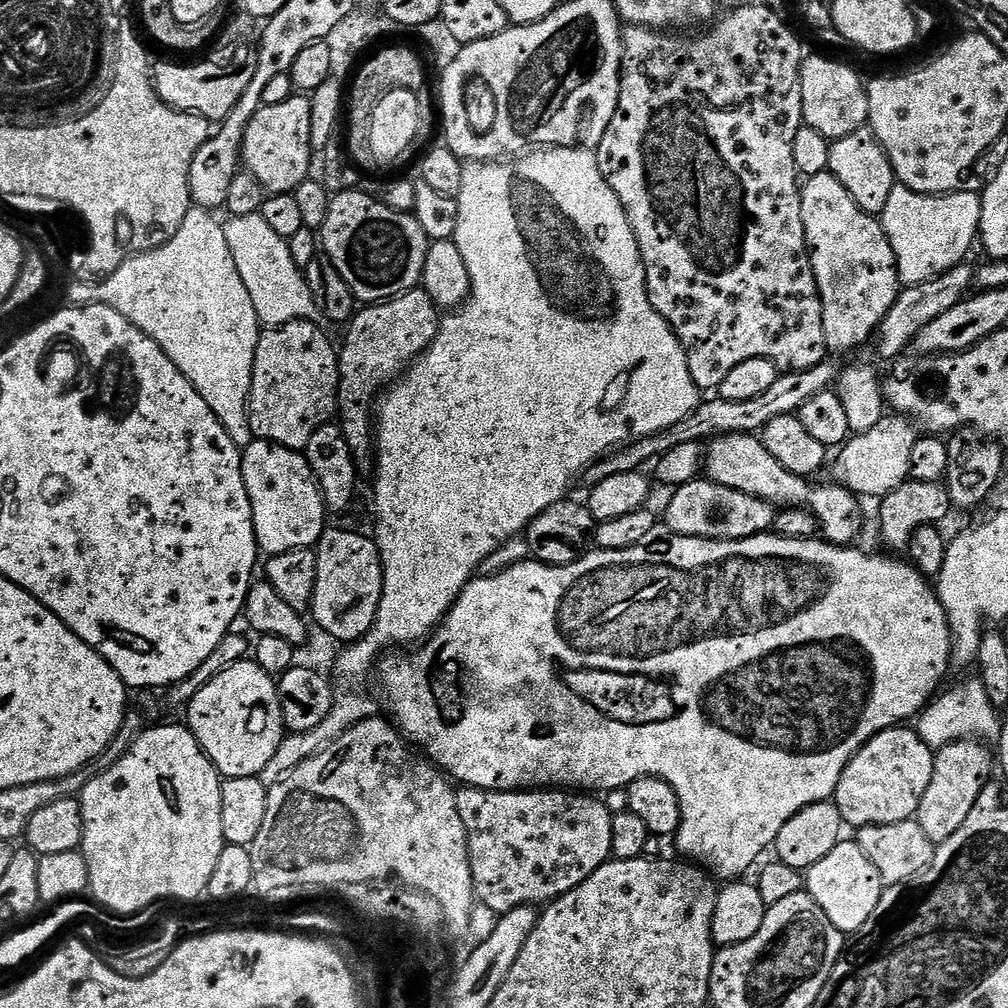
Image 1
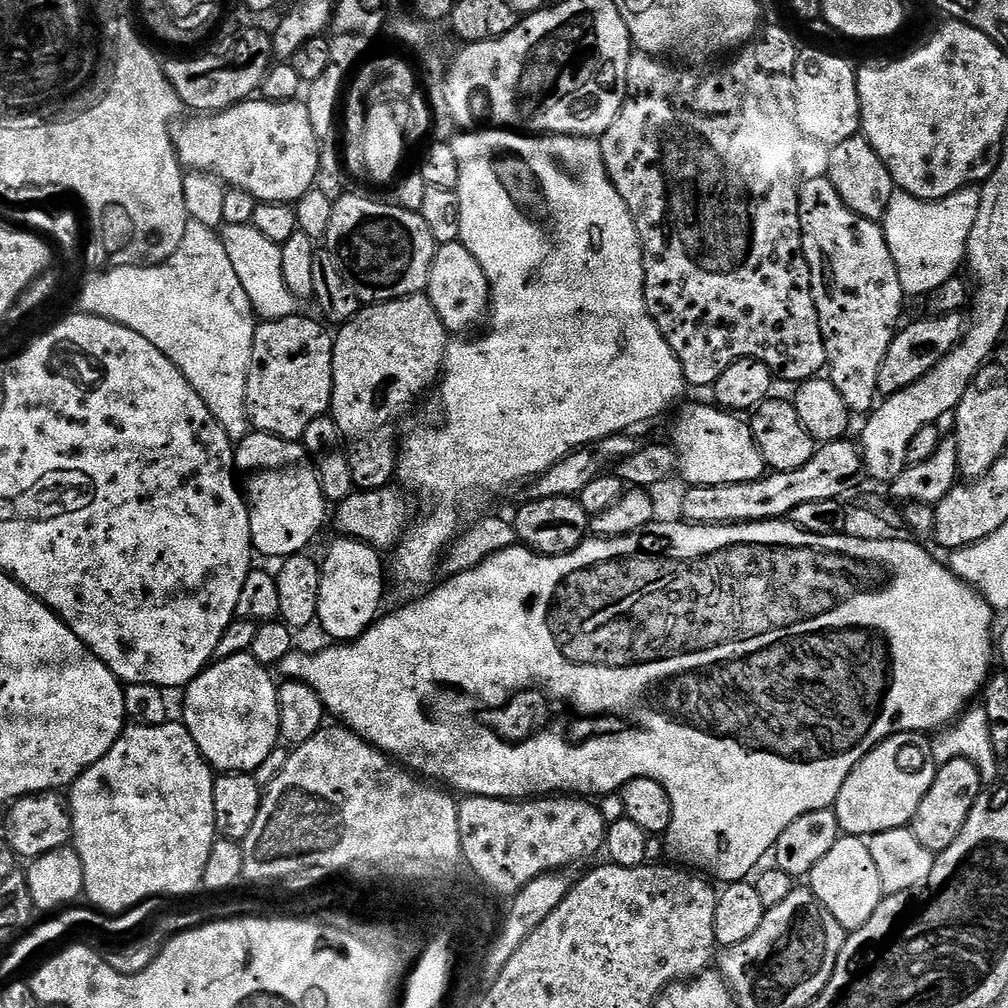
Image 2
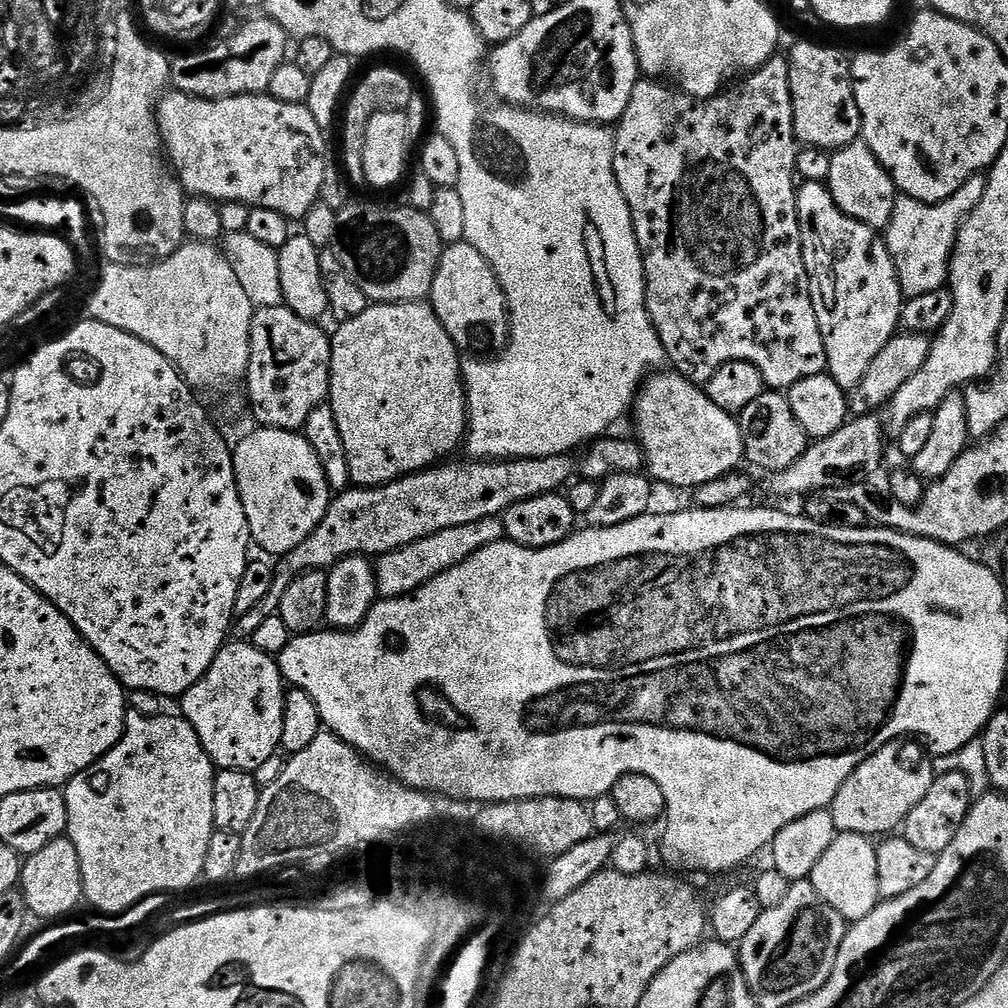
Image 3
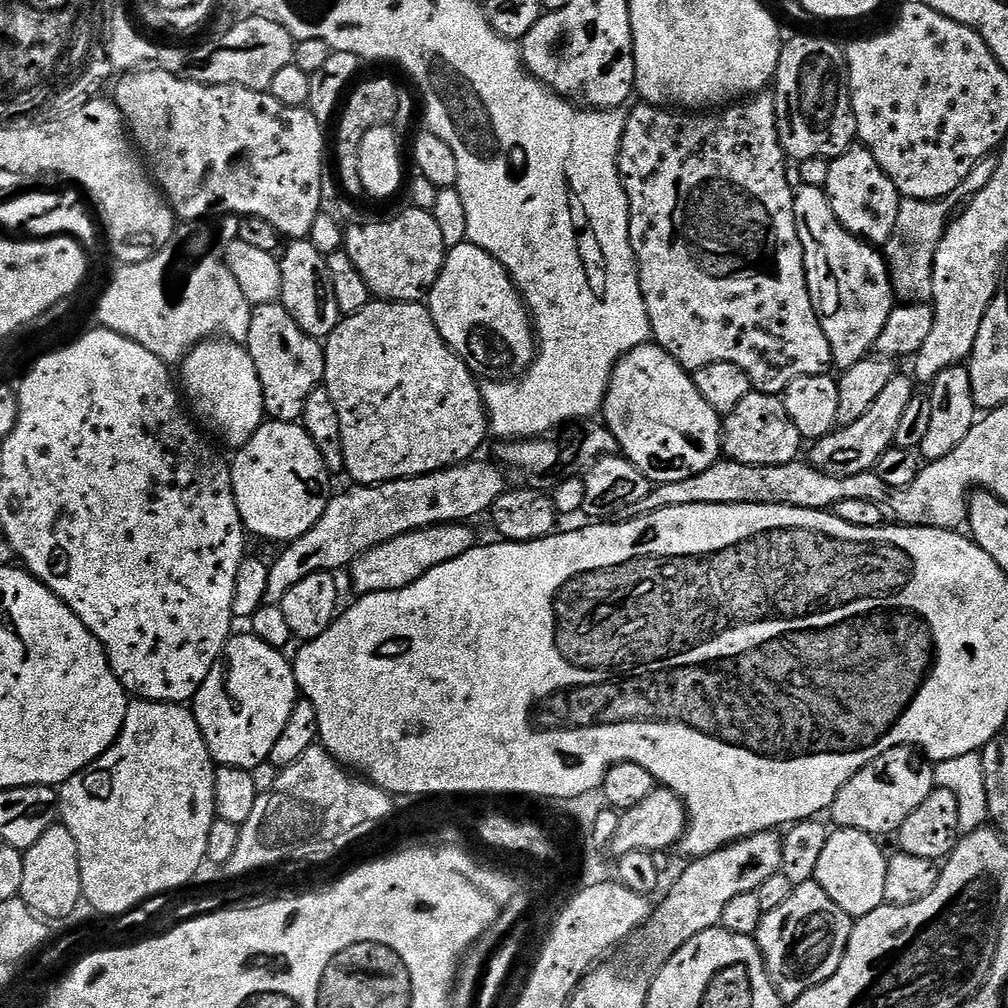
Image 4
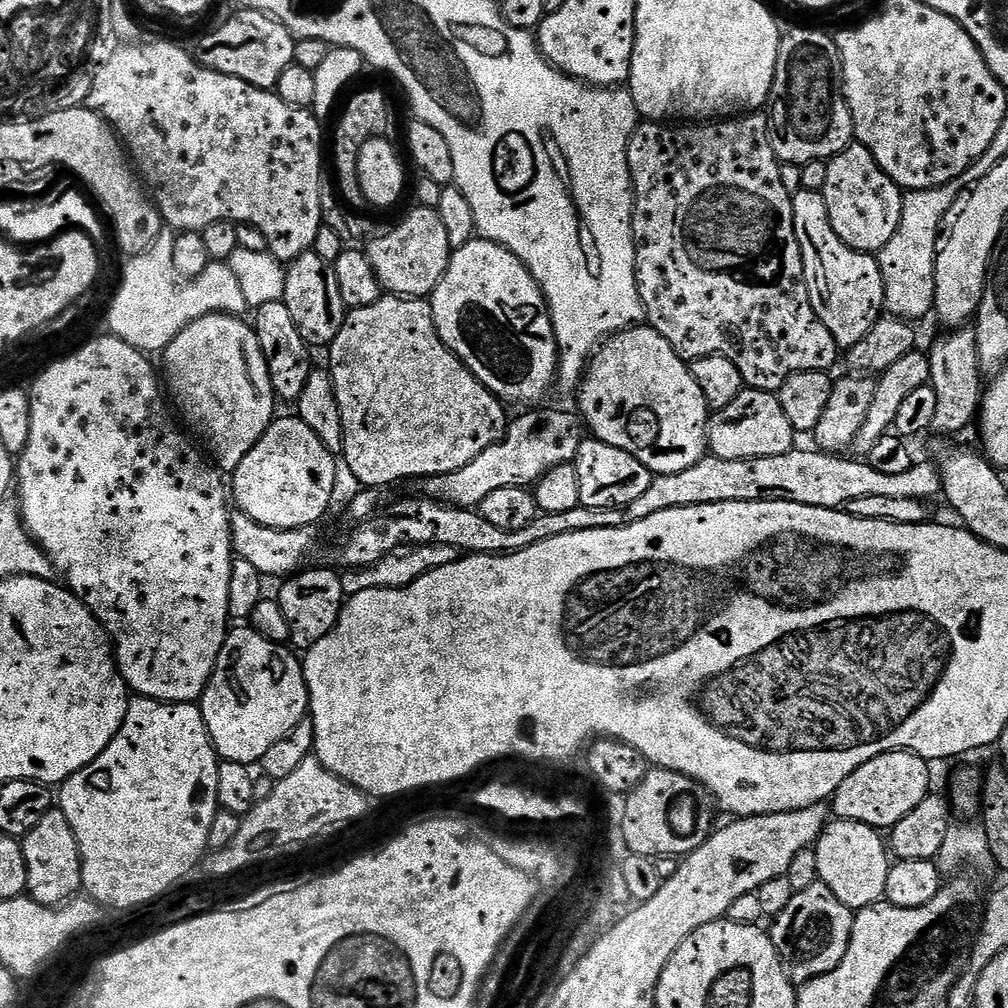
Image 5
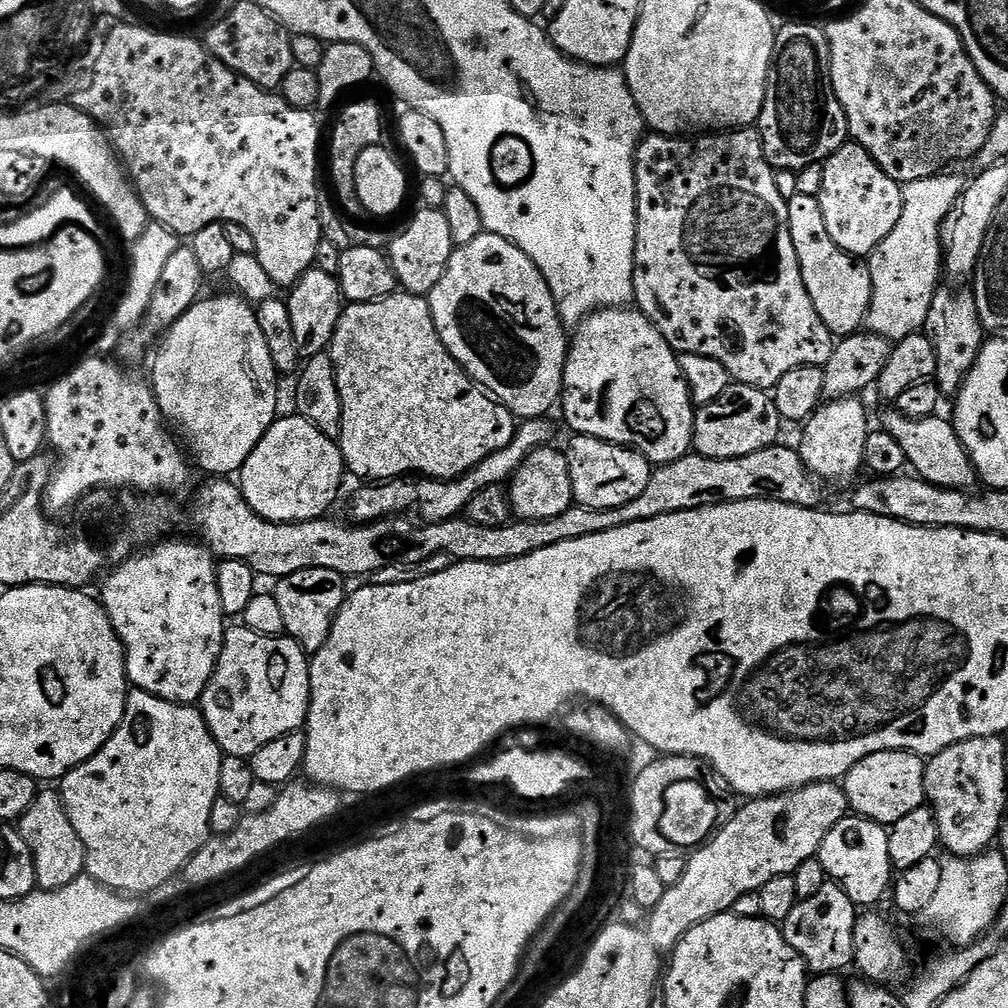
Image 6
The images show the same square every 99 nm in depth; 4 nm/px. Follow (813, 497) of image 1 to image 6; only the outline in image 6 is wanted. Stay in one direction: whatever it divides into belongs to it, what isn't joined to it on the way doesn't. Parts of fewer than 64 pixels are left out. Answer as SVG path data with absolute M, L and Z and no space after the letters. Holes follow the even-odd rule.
M601 308L585 316L575 329L568 346L568 361L564 364L562 409L564 420L578 436L593 436L606 442L621 444L641 452L653 466L680 460L693 451L692 431L696 408L680 369L680 356L658 334L658 330L638 310Z

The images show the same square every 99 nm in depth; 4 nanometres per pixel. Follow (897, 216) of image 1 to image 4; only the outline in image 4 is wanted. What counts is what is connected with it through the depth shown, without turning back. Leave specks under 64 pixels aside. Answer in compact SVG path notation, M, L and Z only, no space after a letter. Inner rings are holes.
M985 158L974 166L974 170L970 170L968 177L950 196L943 196L940 200L901 199L896 229L886 245L888 277L892 280L892 290L897 301L906 304L927 304L931 301L934 290L934 254L942 242L950 217L957 211L956 204L963 205L969 198L977 196L986 182L990 182L995 169L996 160Z

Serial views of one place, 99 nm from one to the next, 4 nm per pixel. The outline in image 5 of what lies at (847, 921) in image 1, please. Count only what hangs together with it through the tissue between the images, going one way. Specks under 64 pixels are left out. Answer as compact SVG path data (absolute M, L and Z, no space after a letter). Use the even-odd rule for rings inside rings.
M833 819L824 828L814 845L818 858L819 883L834 890L834 898L847 908L859 910L869 908L884 900L886 874L890 867L890 852L877 829L862 822Z

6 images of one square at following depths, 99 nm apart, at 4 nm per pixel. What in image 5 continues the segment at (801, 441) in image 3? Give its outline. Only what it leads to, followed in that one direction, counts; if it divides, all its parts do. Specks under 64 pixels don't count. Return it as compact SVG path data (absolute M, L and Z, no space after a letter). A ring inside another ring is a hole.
M745 387L730 406L722 406L722 410L708 417L708 452L718 458L753 460L786 454L793 451L795 440L798 433L790 426L790 418L786 418L786 410L782 410L782 402L775 392Z

